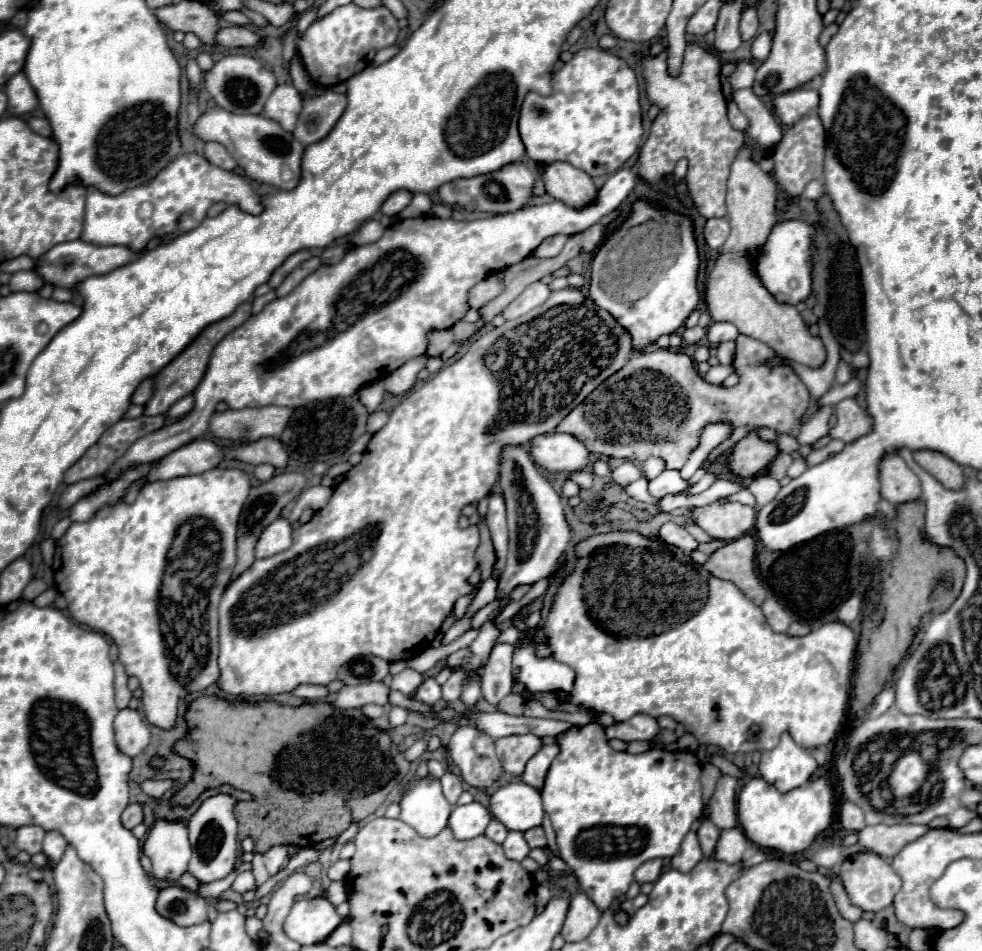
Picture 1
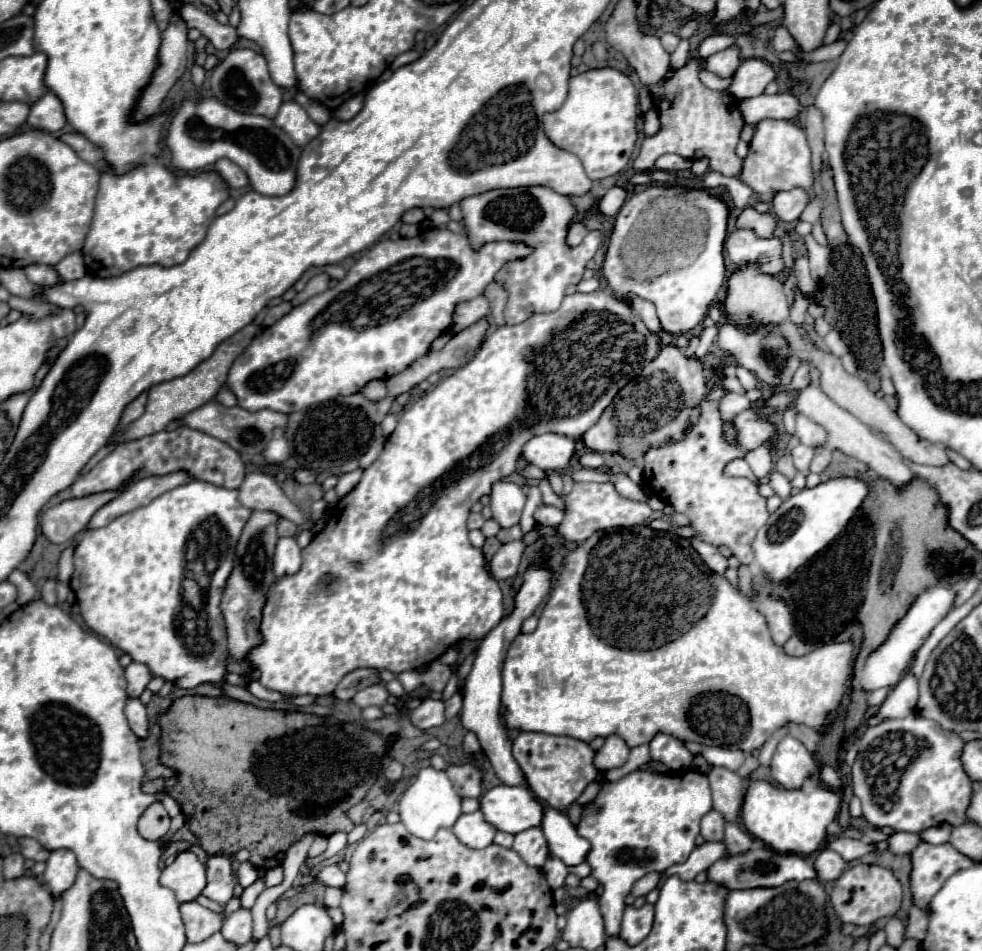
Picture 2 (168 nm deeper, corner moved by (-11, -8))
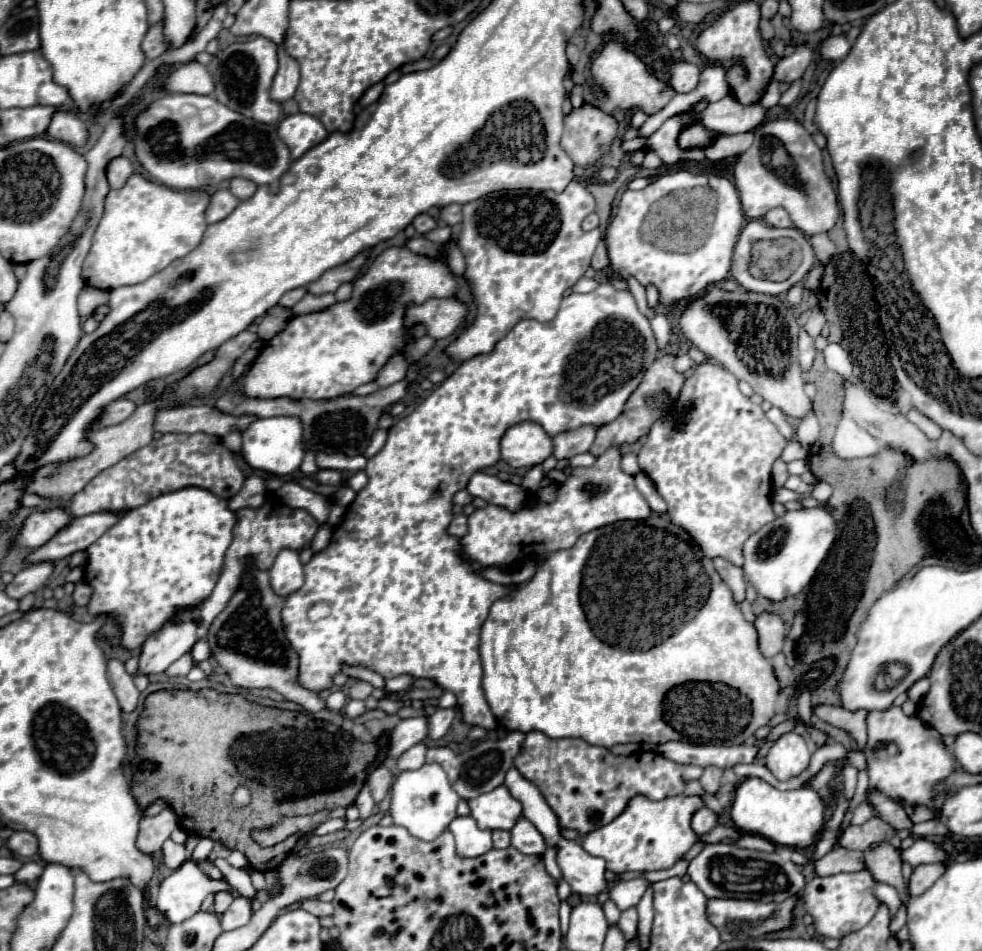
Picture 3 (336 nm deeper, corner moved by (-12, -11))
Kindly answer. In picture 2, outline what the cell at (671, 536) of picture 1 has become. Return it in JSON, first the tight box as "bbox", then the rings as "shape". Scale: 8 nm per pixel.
{"bbox":[689,538,727,574],"shape":[[[691,538],[689,540],[691,546],[697,550],[697,554],[701,556],[701,560],[717,574],[723,574],[725,568],[727,568],[727,558],[709,542],[703,542],[703,540],[697,540],[697,538]]]}

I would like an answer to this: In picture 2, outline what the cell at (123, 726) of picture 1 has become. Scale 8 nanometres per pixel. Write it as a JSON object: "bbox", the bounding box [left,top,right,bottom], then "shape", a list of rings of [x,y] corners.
{"bbox":[125,700,149,740],"shape":[[[127,700],[125,714],[127,714],[127,720],[129,720],[129,726],[131,726],[133,734],[139,740],[145,740],[149,736],[149,720],[147,720],[145,706],[139,700]]]}

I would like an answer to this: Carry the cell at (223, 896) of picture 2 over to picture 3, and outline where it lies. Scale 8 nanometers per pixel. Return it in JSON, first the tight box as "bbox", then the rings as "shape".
{"bbox":[214,891,232,915],"shape":[[[220,891],[220,893],[216,893],[216,899],[214,899],[214,911],[218,913],[218,915],[222,915],[228,907],[230,907],[230,903],[232,903],[232,893],[230,891]]]}

